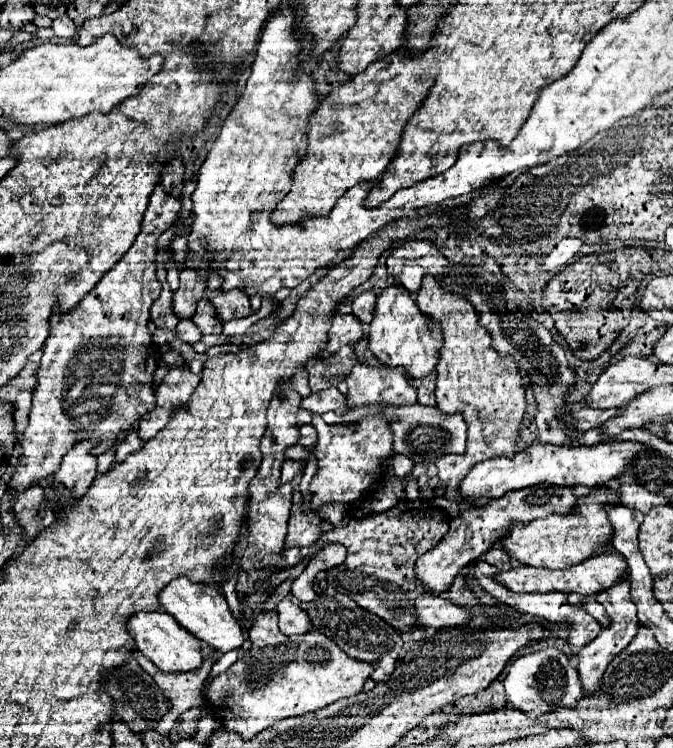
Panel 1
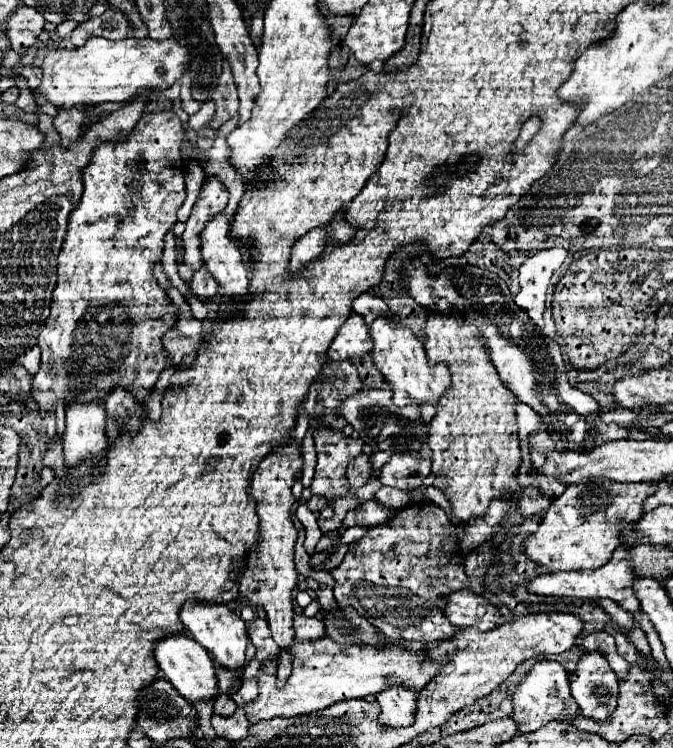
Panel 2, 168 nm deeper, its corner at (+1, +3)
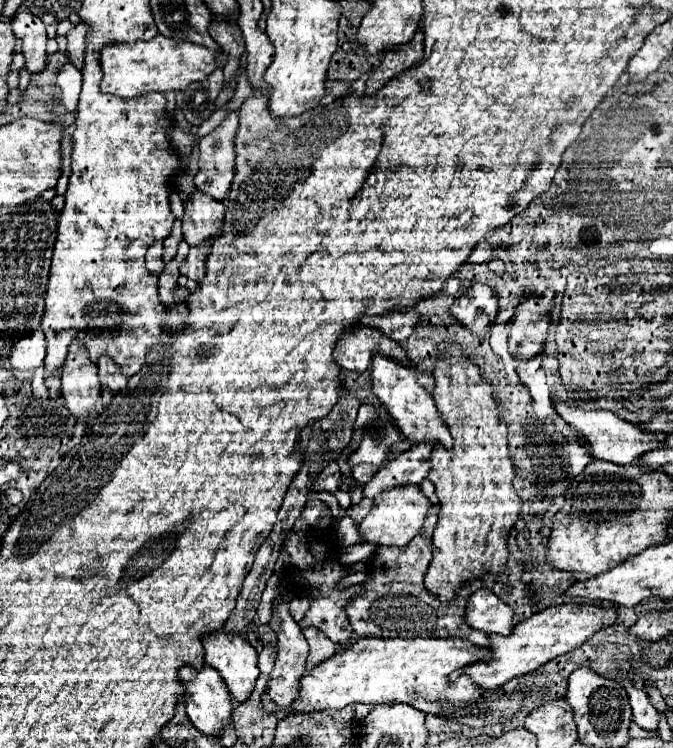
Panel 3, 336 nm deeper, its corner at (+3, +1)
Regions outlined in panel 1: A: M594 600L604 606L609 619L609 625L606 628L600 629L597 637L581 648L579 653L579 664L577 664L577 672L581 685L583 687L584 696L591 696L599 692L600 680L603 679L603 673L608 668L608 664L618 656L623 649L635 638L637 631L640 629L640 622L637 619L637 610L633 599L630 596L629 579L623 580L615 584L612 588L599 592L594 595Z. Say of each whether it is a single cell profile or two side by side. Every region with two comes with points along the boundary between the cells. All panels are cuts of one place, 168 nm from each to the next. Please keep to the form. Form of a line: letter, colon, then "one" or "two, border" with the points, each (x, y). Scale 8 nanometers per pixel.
A: one

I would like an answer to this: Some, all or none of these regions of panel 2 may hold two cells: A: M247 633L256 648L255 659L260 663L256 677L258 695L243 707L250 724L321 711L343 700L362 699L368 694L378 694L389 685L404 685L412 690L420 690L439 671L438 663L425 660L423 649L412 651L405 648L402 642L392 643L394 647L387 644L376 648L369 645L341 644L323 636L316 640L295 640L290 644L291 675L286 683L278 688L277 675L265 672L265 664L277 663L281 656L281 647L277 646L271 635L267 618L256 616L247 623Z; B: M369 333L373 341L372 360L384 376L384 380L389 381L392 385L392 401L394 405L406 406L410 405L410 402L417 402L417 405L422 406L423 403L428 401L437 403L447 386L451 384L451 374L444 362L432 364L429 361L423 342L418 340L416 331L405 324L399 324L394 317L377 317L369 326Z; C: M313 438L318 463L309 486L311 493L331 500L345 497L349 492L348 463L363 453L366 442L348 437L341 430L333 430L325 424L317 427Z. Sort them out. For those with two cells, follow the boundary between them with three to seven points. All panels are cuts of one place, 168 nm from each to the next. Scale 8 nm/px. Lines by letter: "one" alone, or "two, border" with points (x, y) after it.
A: one
B: one
C: one

